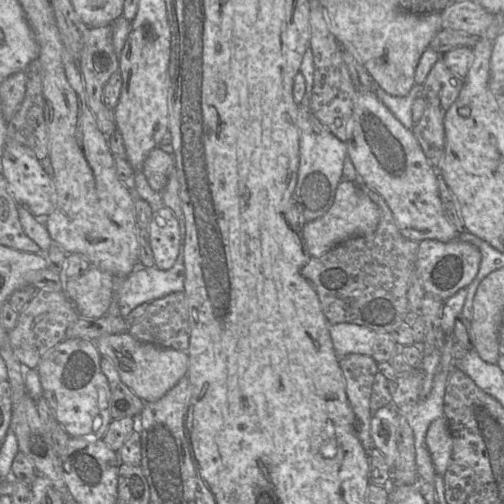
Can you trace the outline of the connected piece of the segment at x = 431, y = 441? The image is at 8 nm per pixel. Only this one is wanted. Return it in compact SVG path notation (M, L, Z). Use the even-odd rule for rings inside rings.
M445 416L435 419L426 433L425 442L437 475L444 475L452 454L452 437Z

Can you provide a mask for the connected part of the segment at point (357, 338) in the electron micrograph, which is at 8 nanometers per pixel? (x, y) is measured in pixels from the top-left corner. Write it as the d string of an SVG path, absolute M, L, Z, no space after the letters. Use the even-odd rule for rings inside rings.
M337 323L329 327L336 355L341 358L347 354L373 355L375 332L361 325Z

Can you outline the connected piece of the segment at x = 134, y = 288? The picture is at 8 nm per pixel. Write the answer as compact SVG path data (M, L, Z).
M177 218L180 227L179 253L174 265L169 270L160 270L155 265L152 267L138 266L131 274L121 279L118 292L118 304L122 317L127 317L137 306L157 300L175 292L184 292L185 265L184 248L182 245L182 227L180 218Z

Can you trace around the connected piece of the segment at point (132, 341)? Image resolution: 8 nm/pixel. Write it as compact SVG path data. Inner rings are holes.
M128 332L104 335L95 340L95 345L102 356L111 359L122 382L145 403L162 398L188 371L189 359L186 351L141 342Z

